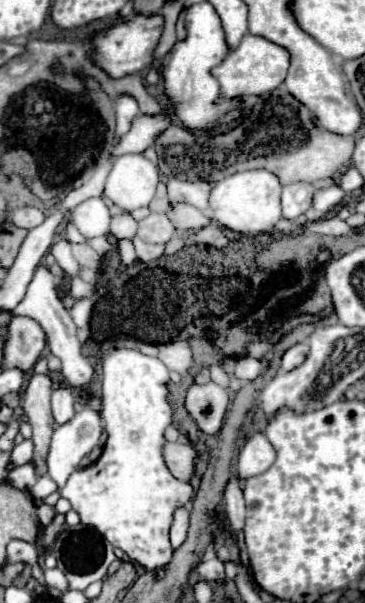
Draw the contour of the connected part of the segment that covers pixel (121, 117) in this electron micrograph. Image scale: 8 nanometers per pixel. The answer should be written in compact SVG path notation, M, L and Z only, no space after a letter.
M120 93L114 99L114 109L116 109L116 129L120 137L130 129L130 121L140 113L140 109L138 109L138 101L128 93Z

